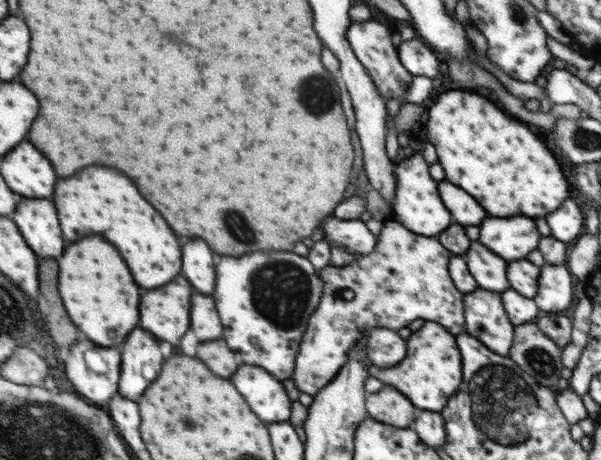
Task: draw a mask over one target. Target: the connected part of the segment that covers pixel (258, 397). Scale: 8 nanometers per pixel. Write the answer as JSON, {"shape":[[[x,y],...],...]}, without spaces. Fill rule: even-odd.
{"shape":[[[241,365],[231,381],[239,391],[243,391],[243,395],[247,395],[247,403],[255,407],[255,415],[259,415],[259,419],[267,423],[289,419],[291,399],[281,380],[275,379],[270,372],[253,365]]]}

